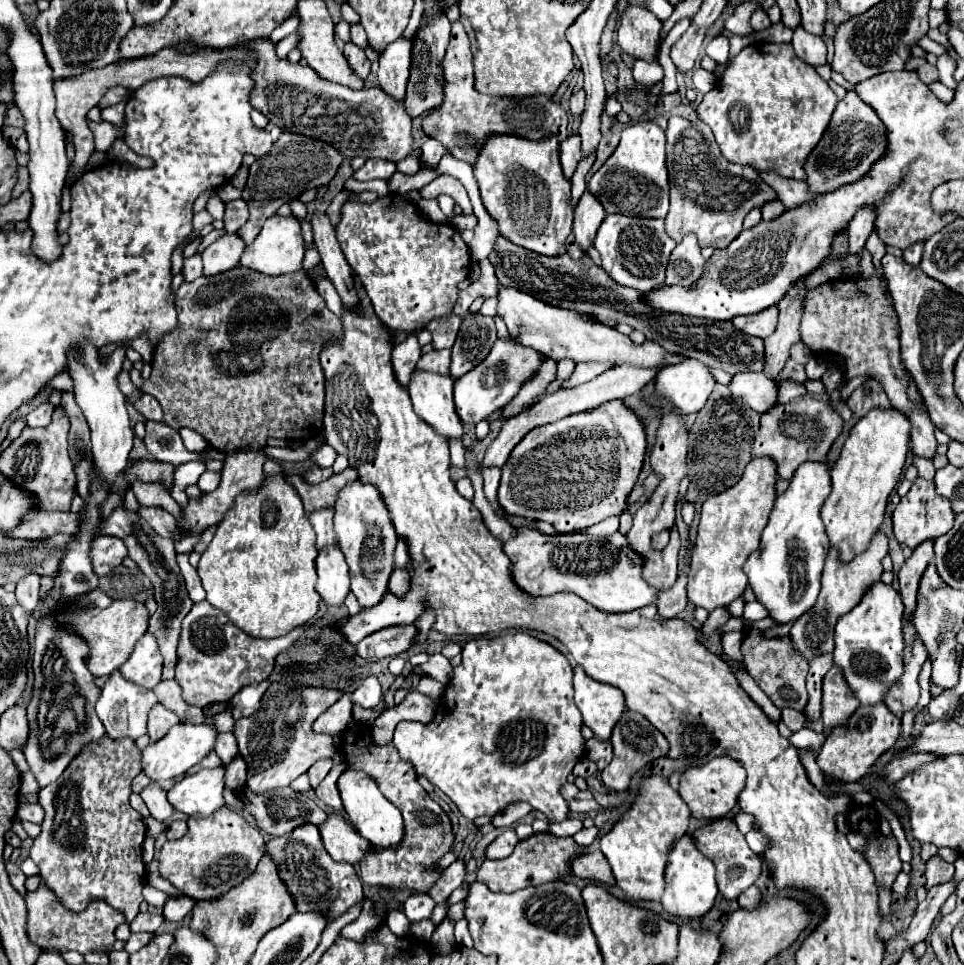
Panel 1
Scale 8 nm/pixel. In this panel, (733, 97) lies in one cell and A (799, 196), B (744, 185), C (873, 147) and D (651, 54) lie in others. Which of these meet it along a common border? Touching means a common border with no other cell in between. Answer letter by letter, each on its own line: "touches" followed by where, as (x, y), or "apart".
A: touches (780, 174)
B: touches (721, 150)
C: touches (818, 141)
D: apart

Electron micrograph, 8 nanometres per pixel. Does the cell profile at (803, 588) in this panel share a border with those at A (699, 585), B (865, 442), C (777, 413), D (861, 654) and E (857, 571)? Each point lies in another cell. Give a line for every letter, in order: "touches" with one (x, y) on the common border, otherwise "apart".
A: touches (759, 542)
B: touches (822, 506)
C: touches (805, 462)
D: apart
E: touches (819, 587)

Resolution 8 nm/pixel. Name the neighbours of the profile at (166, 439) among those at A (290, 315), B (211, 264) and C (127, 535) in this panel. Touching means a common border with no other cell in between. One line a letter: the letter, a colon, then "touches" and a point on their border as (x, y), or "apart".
A: touches (217, 450)
B: apart
C: apart

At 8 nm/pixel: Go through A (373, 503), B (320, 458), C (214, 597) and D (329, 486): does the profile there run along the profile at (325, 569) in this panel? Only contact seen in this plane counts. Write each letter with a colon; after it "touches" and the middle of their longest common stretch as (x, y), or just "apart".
A: touches (346, 564)
B: apart
C: touches (317, 577)
D: apart

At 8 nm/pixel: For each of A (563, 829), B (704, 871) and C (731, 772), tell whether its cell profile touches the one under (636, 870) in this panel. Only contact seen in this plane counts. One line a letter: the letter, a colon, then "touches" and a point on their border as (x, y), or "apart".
A: apart
B: touches (665, 866)
C: touches (685, 803)

